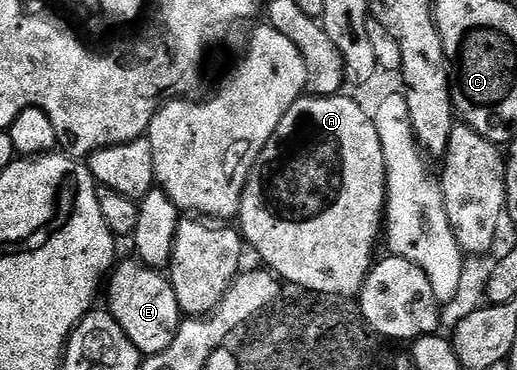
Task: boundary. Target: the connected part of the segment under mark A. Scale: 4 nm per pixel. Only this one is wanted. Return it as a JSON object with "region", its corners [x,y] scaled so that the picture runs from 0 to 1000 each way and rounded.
{"region":[[[588,257],[576,262],[551,300],[551,322],[536,332],[536,354],[513,386],[505,419],[493,432],[489,462],[474,495],[474,516],[466,527],[466,559],[458,589],[460,616],[466,622],[470,649],[480,665],[493,670],[493,684],[511,705],[515,724],[530,738],[534,749],[555,759],[563,770],[580,770],[580,784],[607,797],[627,792],[646,803],[669,803],[673,808],[692,805],[694,789],[702,784],[706,754],[718,738],[718,719],[727,703],[725,659],[735,659],[737,632],[745,619],[745,568],[749,562],[749,465],[745,462],[745,419],[737,408],[737,365],[729,365],[720,308],[708,305],[679,262],[650,257],[646,262],[605,262]]]}

